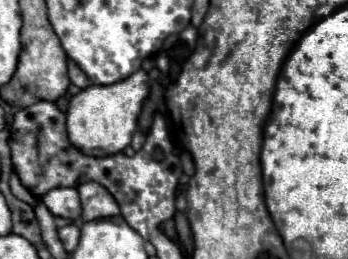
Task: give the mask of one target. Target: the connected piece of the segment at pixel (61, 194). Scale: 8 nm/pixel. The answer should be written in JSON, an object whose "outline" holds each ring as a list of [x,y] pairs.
{"outline":[[[54,188],[42,196],[42,202],[54,216],[62,216],[68,220],[80,218],[80,196],[76,188]]]}

